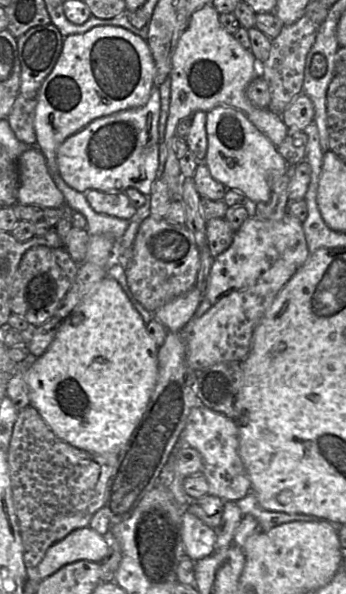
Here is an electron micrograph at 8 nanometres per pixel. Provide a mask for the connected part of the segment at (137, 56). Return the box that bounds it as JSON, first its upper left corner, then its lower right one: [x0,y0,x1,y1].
[35,25,156,178]

